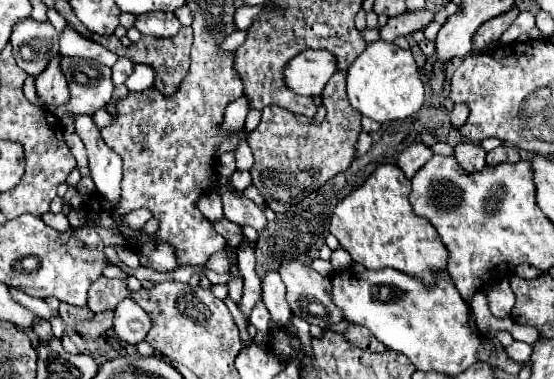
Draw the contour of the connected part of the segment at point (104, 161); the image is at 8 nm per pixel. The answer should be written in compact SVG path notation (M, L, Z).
M77 115L75 117L75 129L87 147L91 179L93 179L99 195L109 199L109 201L117 201L117 197L121 193L121 189L119 189L121 157L113 149L107 147L107 143L103 141L101 131L95 125L93 117Z

